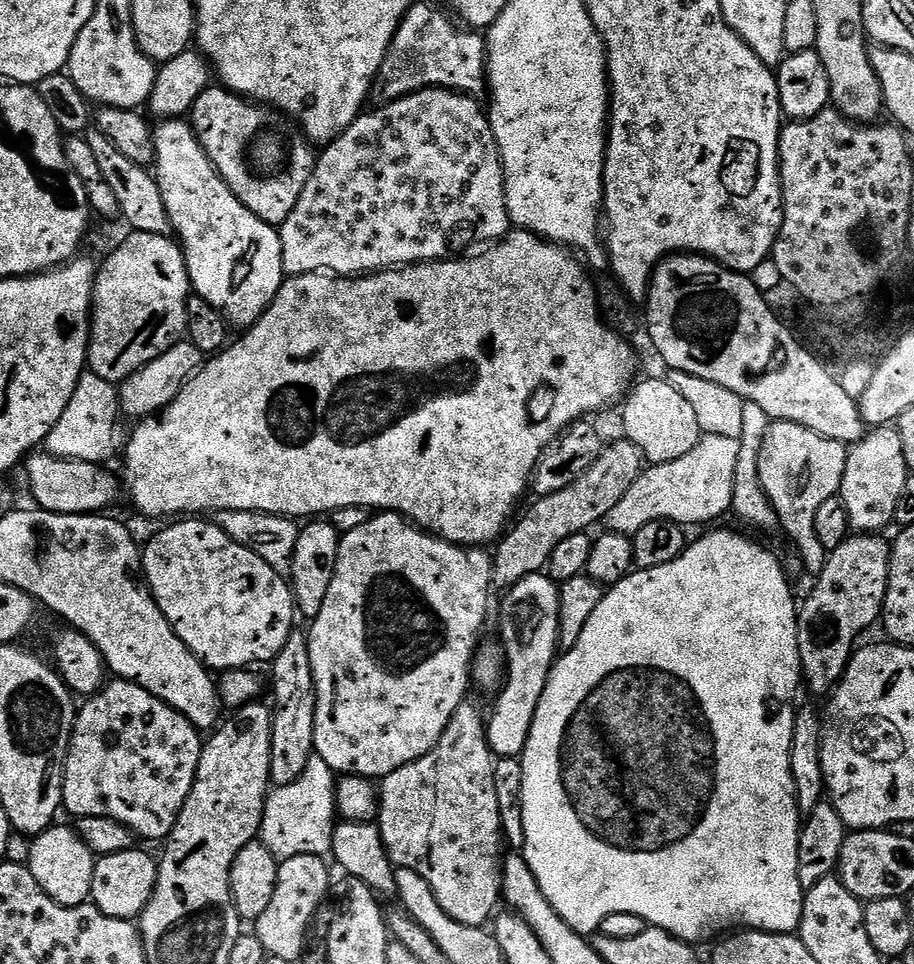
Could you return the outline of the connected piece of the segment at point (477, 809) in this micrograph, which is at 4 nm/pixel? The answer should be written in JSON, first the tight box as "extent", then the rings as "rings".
{"extent":[378,702,502,928],"rings":[[[471,702],[454,710],[442,738],[422,758],[394,770],[378,784],[378,827],[388,857],[396,868],[409,868],[422,878],[454,922],[484,928],[502,900],[502,833],[494,791],[494,755],[487,742],[486,716]]]}

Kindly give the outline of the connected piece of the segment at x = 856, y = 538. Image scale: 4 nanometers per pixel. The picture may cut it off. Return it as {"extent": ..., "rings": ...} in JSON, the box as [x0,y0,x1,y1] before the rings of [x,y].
{"extent":[798,534,892,693],"rings":[[[852,534],[842,542],[842,546],[831,549],[828,561],[815,577],[816,589],[809,594],[798,608],[798,654],[800,655],[800,670],[803,683],[808,684],[812,692],[831,693],[844,677],[848,661],[857,647],[860,635],[881,619],[884,611],[884,599],[890,578],[890,558],[892,557],[891,543],[880,534]]]}

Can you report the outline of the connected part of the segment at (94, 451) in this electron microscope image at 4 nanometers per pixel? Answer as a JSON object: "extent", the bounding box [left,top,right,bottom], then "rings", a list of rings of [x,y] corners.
{"extent":[45,371,119,464],"rings":[[[85,371],[78,380],[75,394],[66,406],[62,417],[47,436],[45,449],[56,457],[80,460],[91,464],[104,464],[114,448],[114,428],[119,415],[117,387],[90,371]]]}

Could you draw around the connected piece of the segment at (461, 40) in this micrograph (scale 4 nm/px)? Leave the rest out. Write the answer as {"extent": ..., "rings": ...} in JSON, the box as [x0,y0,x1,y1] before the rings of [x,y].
{"extent":[371,3,488,106],"rings":[[[413,3],[400,19],[382,66],[372,81],[371,103],[374,102],[376,106],[393,104],[403,96],[427,88],[445,88],[451,92],[463,92],[465,96],[473,98],[483,97],[488,74],[485,37],[479,31],[456,24],[451,24],[438,9],[428,4]]]}

